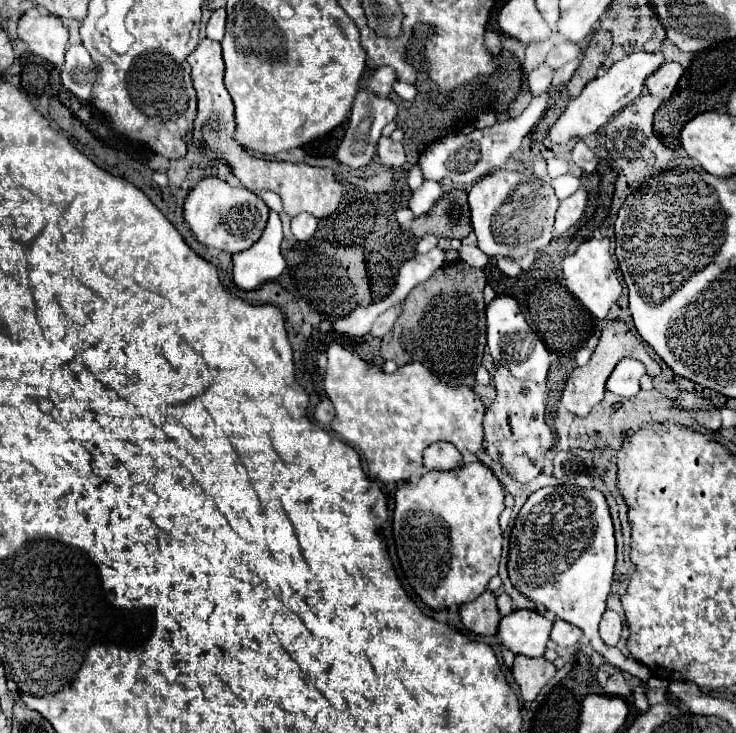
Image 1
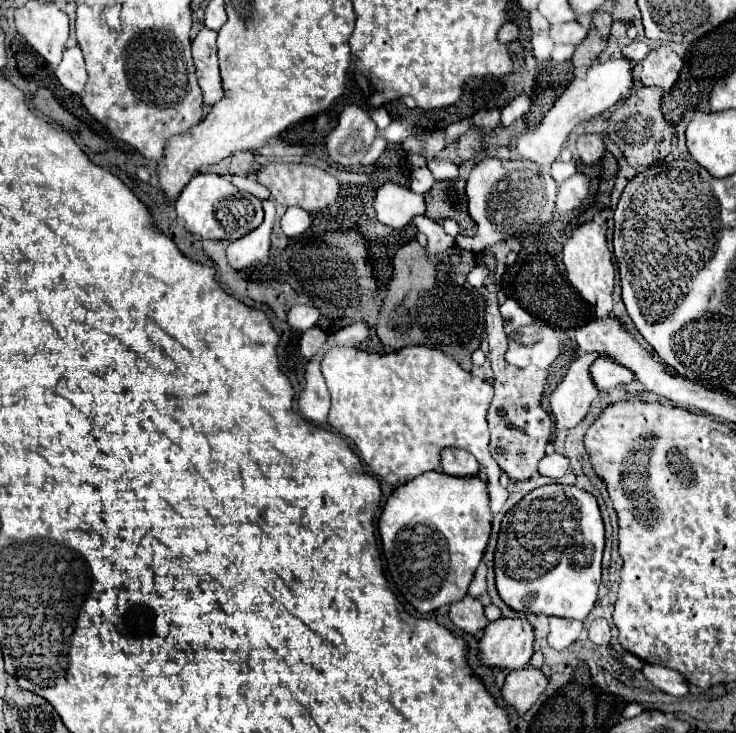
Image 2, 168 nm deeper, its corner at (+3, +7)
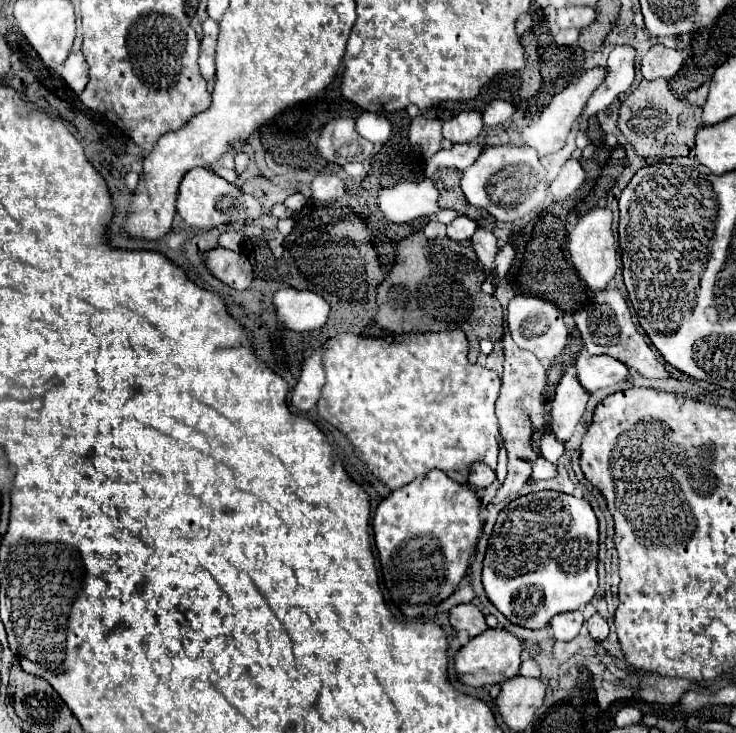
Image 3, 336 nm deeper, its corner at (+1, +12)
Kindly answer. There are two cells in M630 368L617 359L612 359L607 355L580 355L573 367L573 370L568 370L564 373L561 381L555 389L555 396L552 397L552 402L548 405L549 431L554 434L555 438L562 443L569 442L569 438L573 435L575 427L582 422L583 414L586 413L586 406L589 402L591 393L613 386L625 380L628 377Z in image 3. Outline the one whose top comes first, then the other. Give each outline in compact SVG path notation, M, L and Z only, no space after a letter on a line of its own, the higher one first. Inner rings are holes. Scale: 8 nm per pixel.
M580 355L575 362L573 370L575 370L580 384L590 393L594 393L599 390L599 388L613 386L614 384L625 380L628 377L628 374L630 374L630 368L628 368L626 364L623 364L623 362L620 362L617 359L612 359L611 356L607 355Z
M568 370L562 376L548 405L548 427L564 443L569 442L575 427L582 422L591 393L580 384L575 370Z

